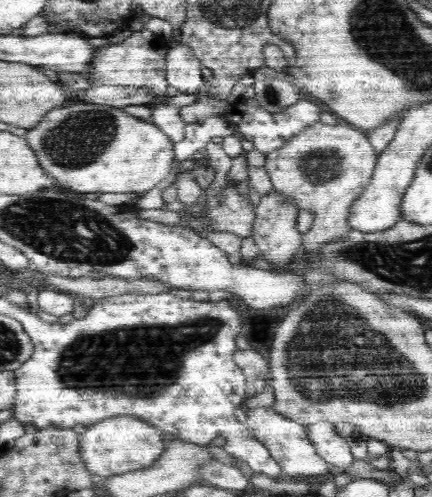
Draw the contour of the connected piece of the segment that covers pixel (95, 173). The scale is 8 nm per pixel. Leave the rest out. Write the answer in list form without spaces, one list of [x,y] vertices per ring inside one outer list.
[[[76,103],[45,112],[39,123],[27,129],[26,142],[38,156],[37,162],[46,174],[56,180],[56,186],[64,186],[74,192],[122,192],[145,193],[172,172],[174,162],[173,143],[153,122],[146,122],[129,115],[121,108],[90,103]]]

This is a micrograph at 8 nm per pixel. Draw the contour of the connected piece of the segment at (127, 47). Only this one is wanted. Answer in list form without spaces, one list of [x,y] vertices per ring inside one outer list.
[[[148,29],[134,31],[124,42],[102,46],[96,50],[94,60],[89,64],[84,77],[92,85],[109,84],[109,86],[144,88],[153,92],[153,98],[166,96],[168,79],[166,74],[166,54],[168,42]]]

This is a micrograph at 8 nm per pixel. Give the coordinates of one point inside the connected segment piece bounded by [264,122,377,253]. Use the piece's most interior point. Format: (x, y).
(324, 169)

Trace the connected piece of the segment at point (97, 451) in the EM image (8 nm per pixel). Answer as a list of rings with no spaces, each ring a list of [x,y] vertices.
[[[117,416],[90,425],[80,434],[79,449],[81,460],[89,474],[105,478],[125,472],[140,470],[154,464],[165,452],[164,432],[135,416]]]

